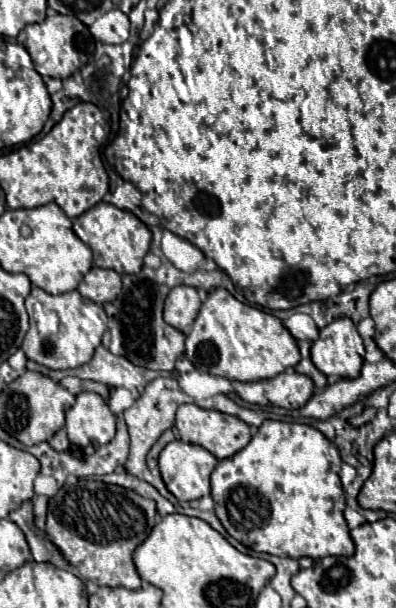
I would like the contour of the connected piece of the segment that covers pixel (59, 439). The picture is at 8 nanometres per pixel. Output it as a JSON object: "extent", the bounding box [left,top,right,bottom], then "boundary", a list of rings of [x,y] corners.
{"extent":[48,429,70,451],"boundary":[[[64,429],[56,431],[56,433],[48,439],[48,443],[52,443],[52,447],[56,447],[56,451],[68,451],[68,447],[70,447],[70,441],[68,441],[68,435],[66,435]]]}

